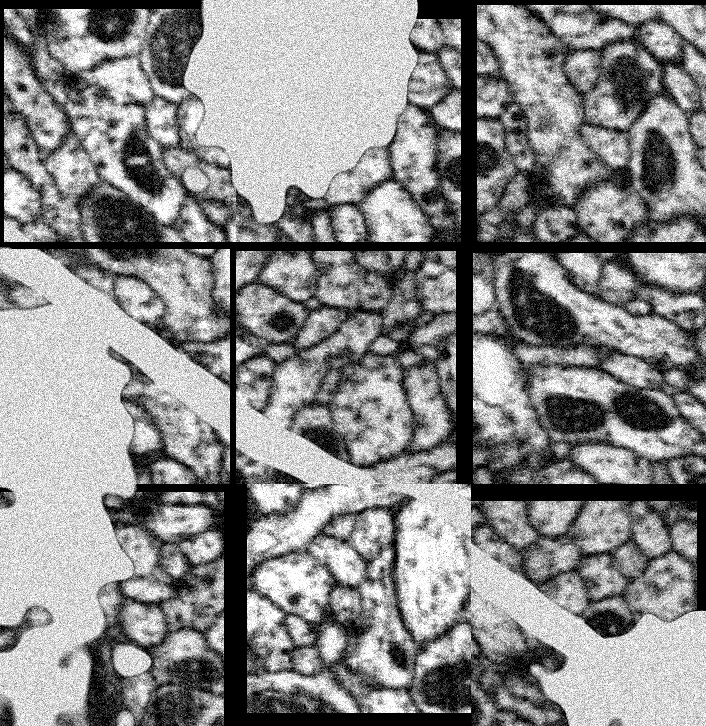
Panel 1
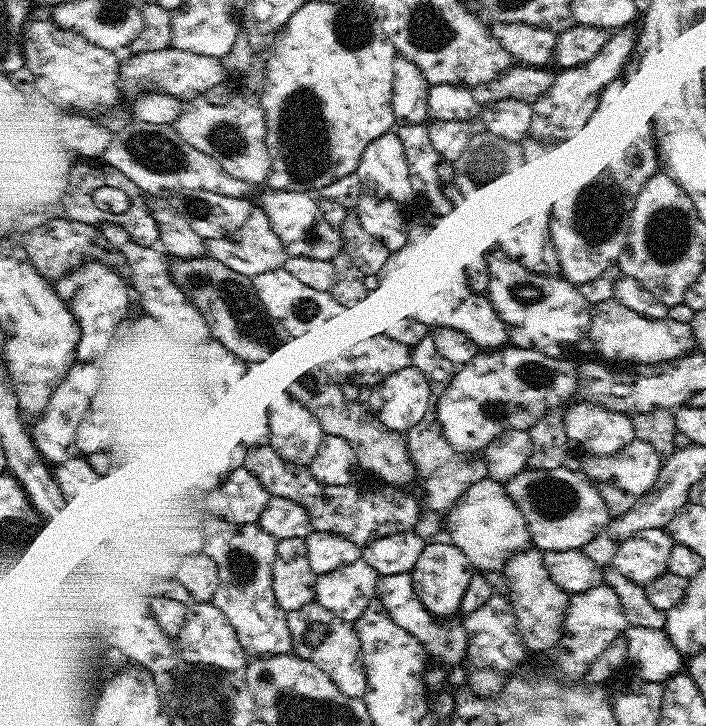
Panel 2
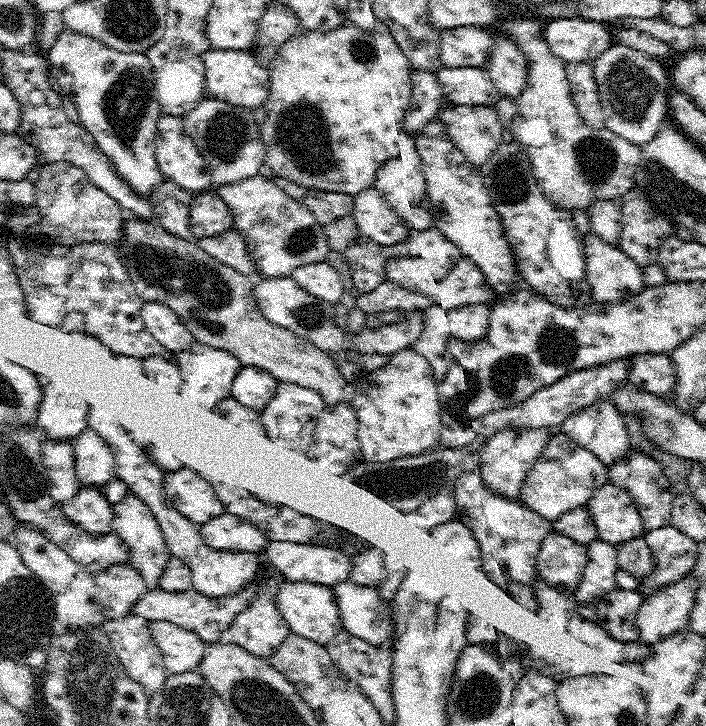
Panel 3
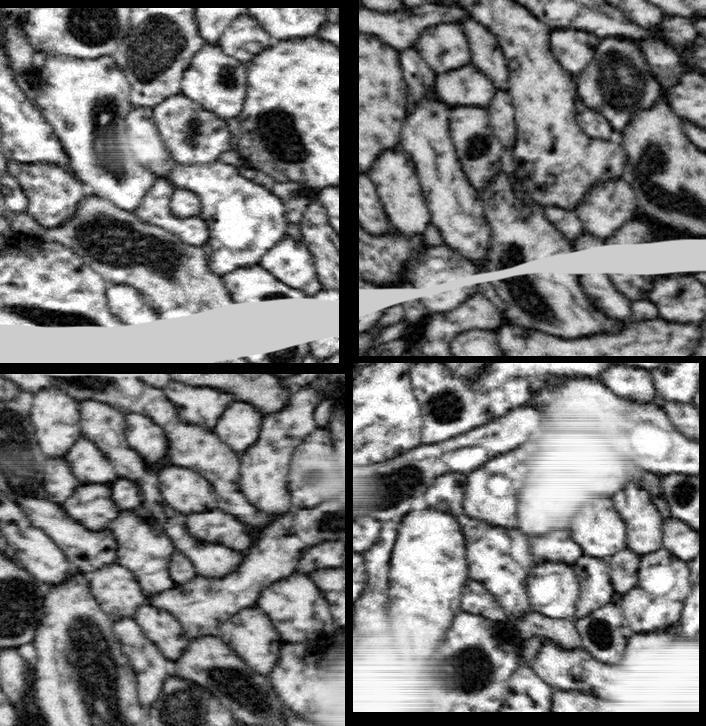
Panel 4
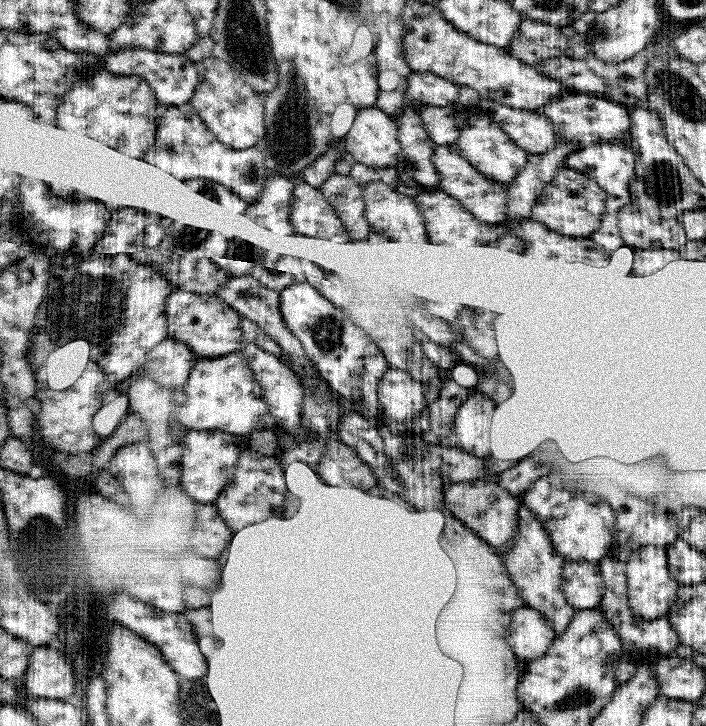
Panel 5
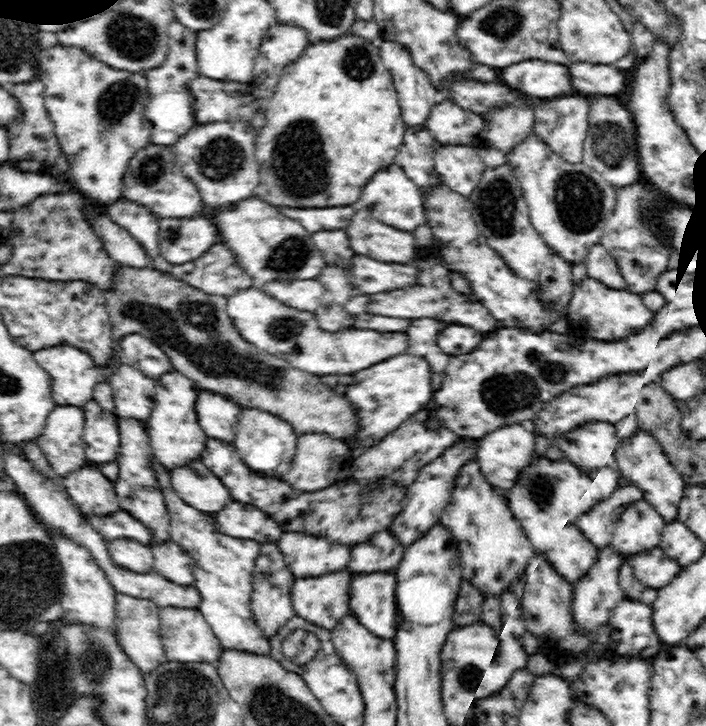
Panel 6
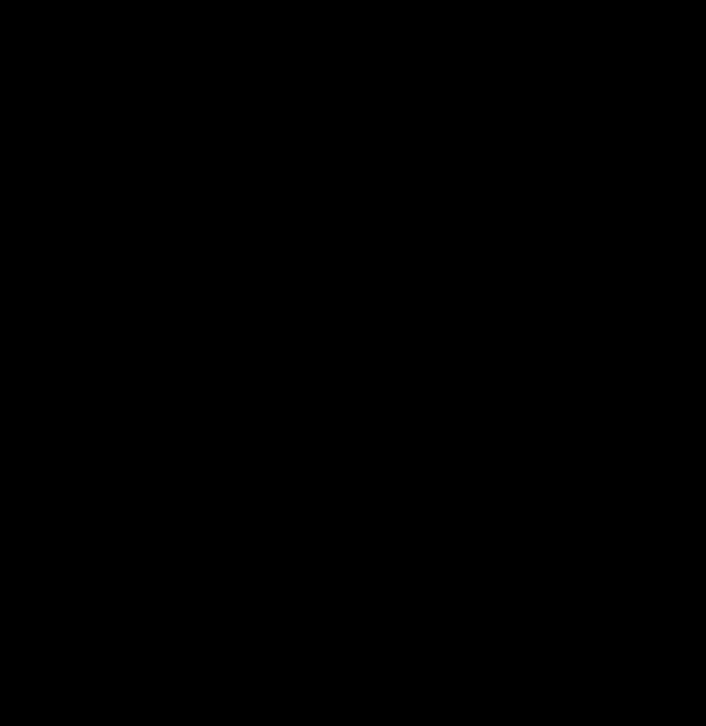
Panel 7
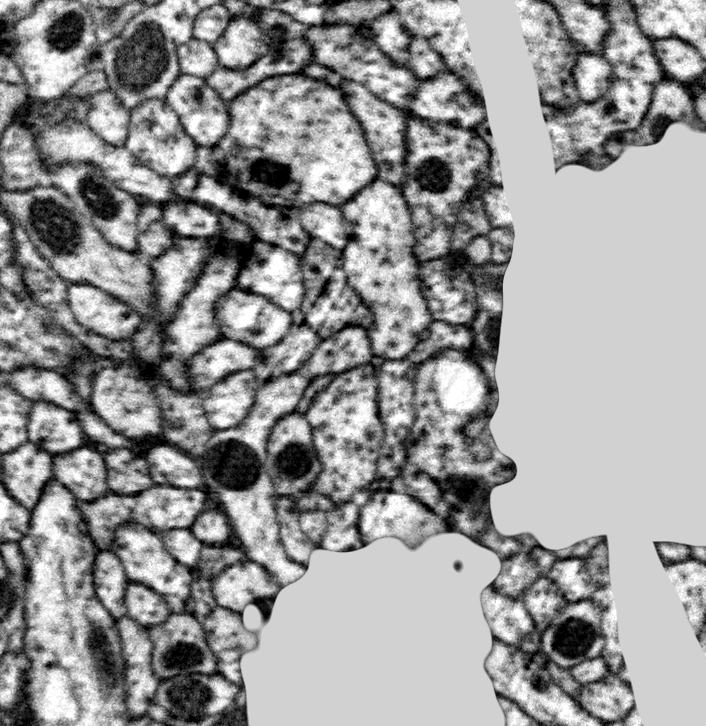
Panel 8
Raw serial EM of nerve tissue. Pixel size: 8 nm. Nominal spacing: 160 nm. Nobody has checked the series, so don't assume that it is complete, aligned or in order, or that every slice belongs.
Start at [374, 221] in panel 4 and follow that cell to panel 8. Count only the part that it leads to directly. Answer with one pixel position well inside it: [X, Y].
[323, 222]

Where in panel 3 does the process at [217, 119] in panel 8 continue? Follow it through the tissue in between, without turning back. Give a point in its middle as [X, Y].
[234, 77]

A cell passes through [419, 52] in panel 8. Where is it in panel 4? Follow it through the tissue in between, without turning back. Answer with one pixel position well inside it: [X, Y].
[485, 52]

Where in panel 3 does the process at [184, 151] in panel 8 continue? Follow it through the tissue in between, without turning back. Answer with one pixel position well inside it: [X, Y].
[228, 139]

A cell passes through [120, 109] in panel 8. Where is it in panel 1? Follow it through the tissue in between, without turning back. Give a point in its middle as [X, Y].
[162, 119]

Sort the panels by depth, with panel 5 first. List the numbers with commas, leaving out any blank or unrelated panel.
5, 2, 6, 3, 4, 1, 8

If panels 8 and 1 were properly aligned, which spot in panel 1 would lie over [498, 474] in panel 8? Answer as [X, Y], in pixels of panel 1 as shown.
[533, 464]

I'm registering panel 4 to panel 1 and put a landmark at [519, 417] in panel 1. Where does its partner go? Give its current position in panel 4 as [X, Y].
[501, 415]

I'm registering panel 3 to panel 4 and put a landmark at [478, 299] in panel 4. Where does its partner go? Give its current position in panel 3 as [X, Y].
[477, 276]

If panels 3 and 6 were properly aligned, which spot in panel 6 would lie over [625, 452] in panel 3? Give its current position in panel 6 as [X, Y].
[636, 453]

